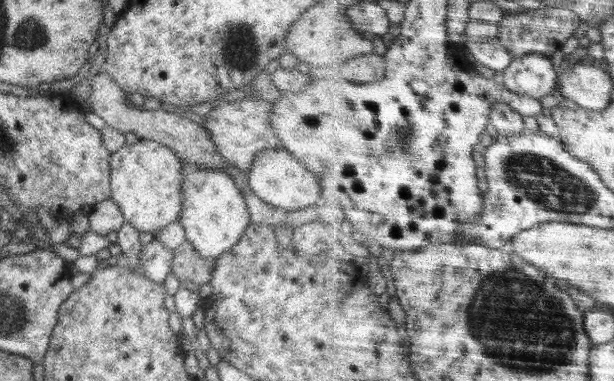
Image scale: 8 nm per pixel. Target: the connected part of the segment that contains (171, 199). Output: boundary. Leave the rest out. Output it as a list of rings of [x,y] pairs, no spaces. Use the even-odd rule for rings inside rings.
[[[140,139],[135,144],[123,145],[110,156],[111,199],[124,216],[124,220],[139,232],[159,232],[171,222],[179,221],[183,212],[183,162],[175,151],[151,139]]]

